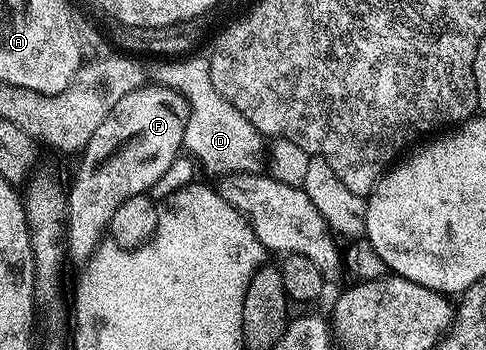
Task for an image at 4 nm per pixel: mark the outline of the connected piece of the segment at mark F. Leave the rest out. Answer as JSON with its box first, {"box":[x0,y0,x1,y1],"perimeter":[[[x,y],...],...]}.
{"box":[66,83,190,257],"perimeter":[[[147,83],[141,88],[132,90],[132,94],[124,94],[116,106],[112,106],[112,114],[100,122],[96,134],[88,138],[85,148],[80,153],[82,161],[78,164],[78,173],[74,176],[74,185],[68,188],[68,221],[66,240],[71,257],[89,257],[98,247],[107,231],[112,214],[116,214],[116,206],[133,196],[140,196],[151,191],[150,187],[169,170],[183,151],[185,142],[185,126],[188,122],[190,105],[184,95],[164,85]]]}

